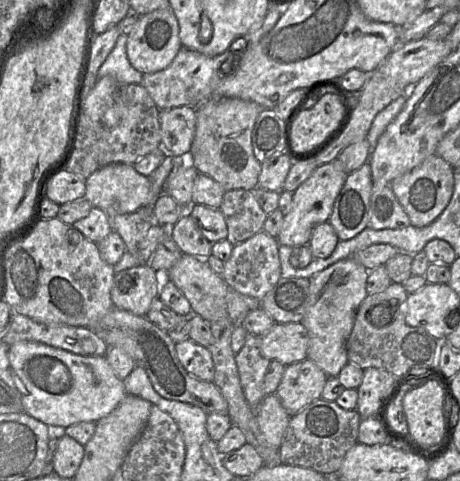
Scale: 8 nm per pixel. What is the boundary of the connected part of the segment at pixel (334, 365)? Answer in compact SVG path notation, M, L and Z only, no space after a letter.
M352 257L341 259L309 278L310 294L301 323L307 329L307 359L313 361L328 377L337 377L348 363L346 344L354 326L356 312L368 295L369 270Z

